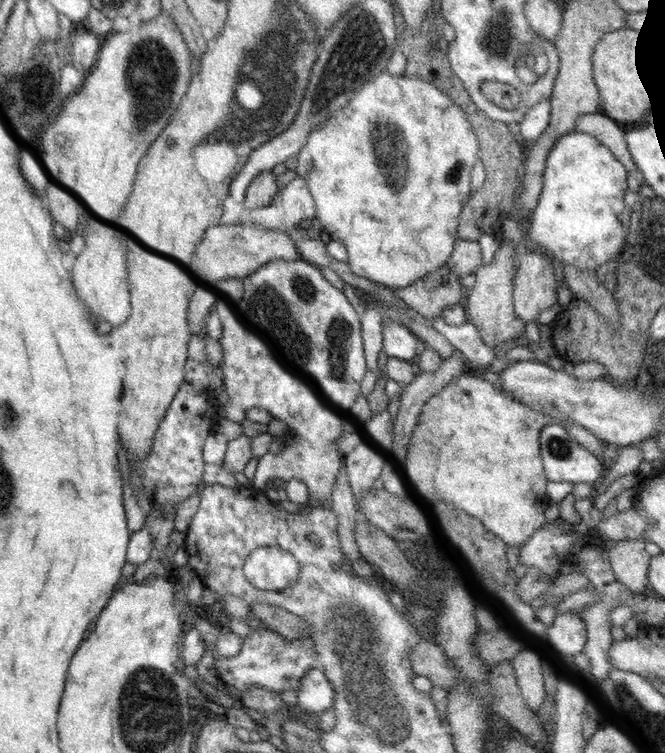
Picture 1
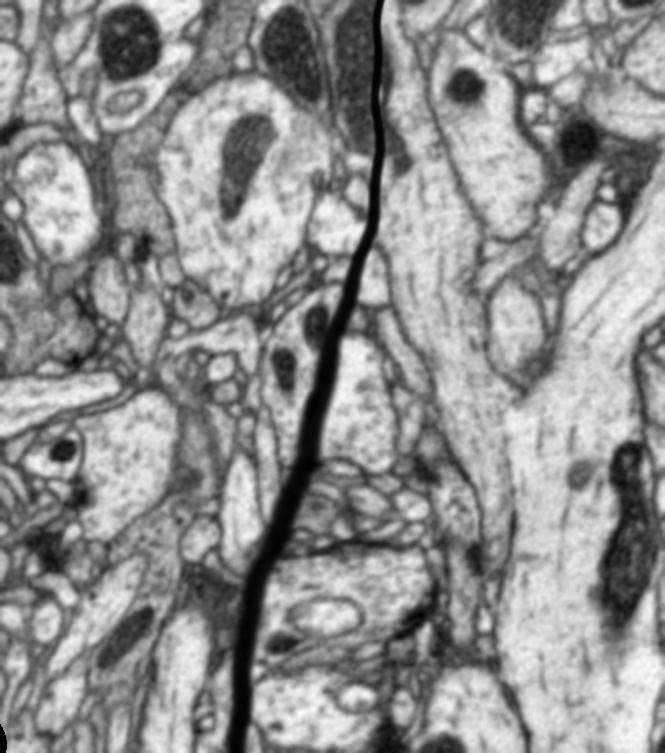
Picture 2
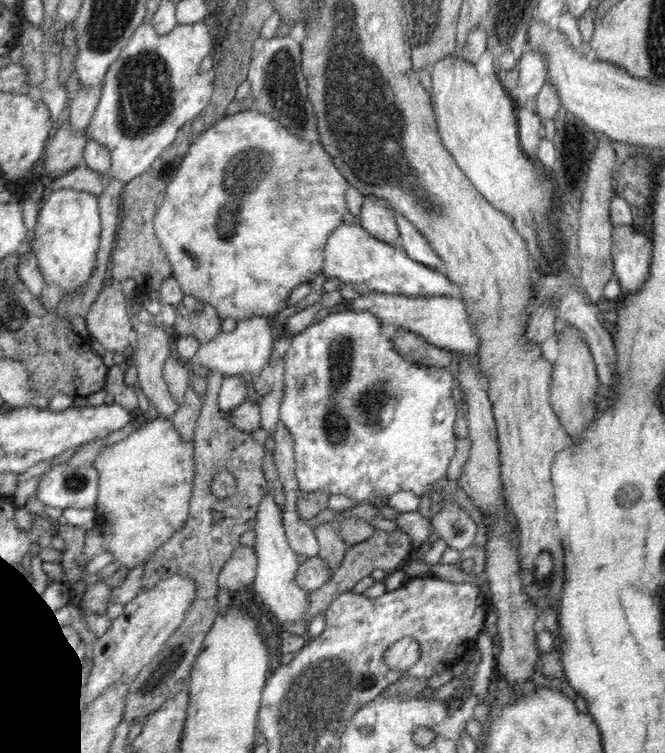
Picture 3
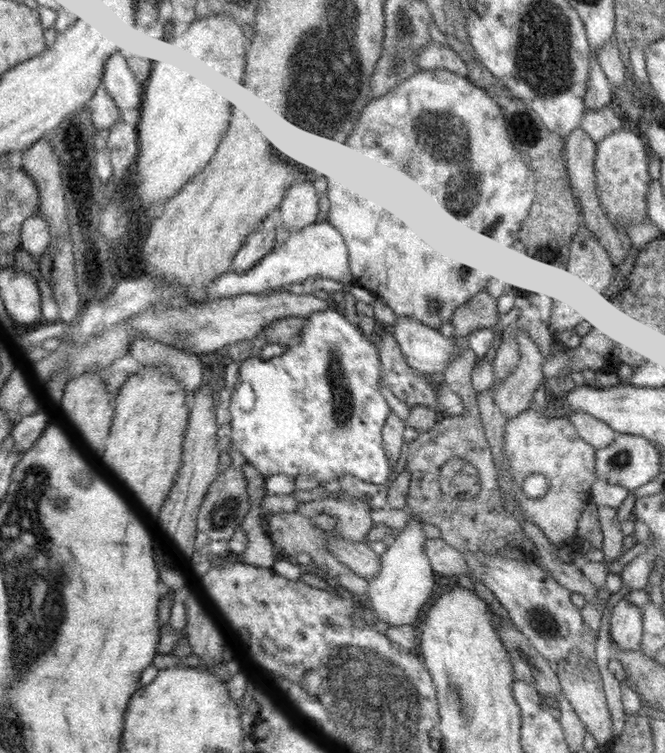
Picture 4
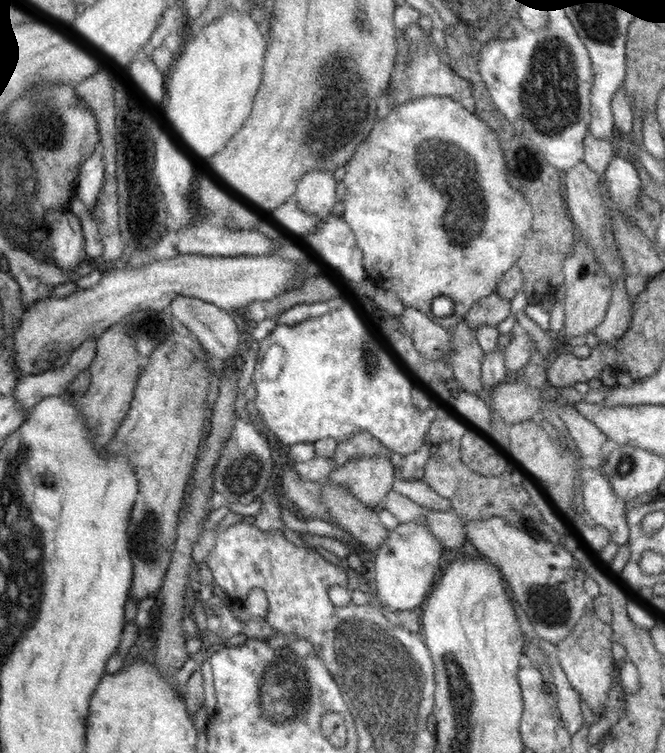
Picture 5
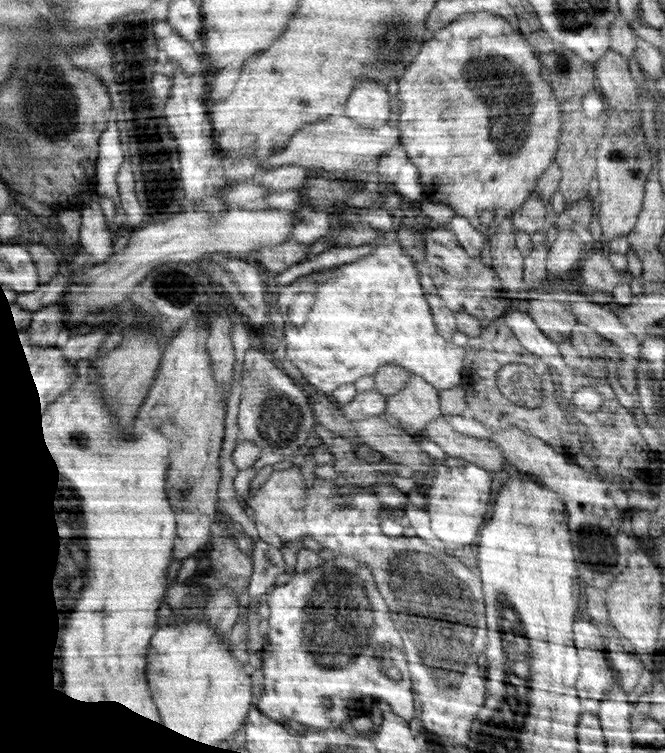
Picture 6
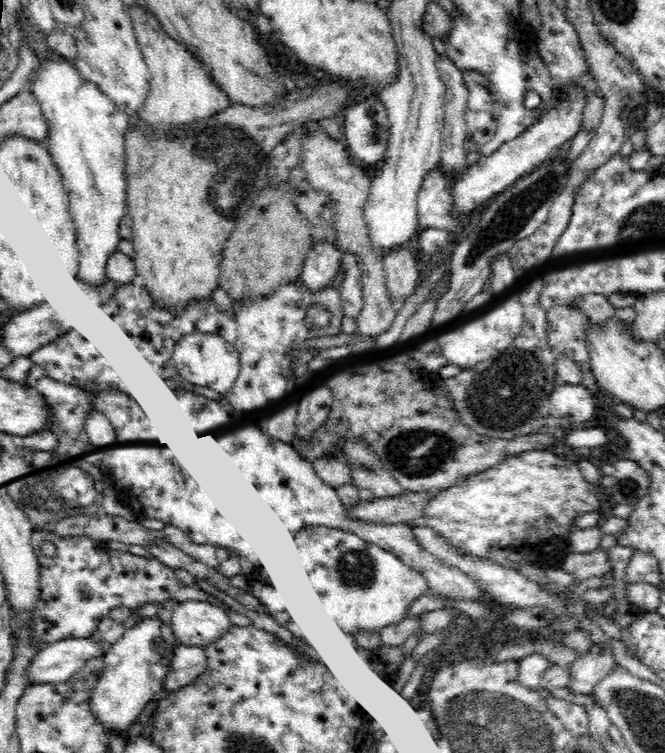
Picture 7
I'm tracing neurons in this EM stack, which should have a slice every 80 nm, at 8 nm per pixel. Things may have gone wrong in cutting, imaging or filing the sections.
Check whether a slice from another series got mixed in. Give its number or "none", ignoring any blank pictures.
7

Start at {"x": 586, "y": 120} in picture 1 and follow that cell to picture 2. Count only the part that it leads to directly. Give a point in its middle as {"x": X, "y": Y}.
{"x": 47, "y": 132}

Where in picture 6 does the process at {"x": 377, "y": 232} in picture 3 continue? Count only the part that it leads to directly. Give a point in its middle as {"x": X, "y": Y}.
{"x": 369, "y": 105}

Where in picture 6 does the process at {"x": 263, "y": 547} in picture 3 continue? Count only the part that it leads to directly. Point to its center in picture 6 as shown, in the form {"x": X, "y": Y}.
{"x": 459, "y": 500}

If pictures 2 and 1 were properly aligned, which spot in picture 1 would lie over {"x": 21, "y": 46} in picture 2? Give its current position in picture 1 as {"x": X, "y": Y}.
{"x": 596, "y": 34}

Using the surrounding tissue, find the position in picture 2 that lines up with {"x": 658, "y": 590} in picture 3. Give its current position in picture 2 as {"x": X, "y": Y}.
{"x": 596, "y": 589}

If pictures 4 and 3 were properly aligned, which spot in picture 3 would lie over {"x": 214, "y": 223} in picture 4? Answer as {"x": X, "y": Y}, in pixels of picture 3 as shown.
{"x": 463, "y": 230}

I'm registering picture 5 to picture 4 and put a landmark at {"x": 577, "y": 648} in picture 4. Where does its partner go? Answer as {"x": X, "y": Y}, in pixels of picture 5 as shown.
{"x": 585, "y": 633}

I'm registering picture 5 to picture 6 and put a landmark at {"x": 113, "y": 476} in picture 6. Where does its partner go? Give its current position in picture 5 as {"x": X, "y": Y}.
{"x": 73, "y": 518}

